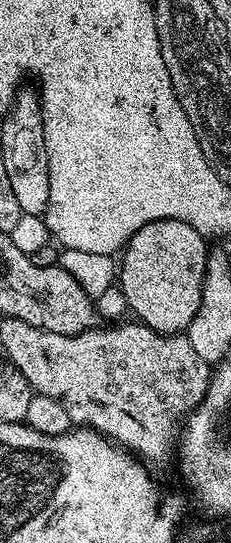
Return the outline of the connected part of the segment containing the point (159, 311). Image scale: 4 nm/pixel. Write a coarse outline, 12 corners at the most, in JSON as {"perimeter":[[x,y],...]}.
{"perimeter":[[183,221],[143,225],[121,295],[161,335],[188,332],[210,248]]}

